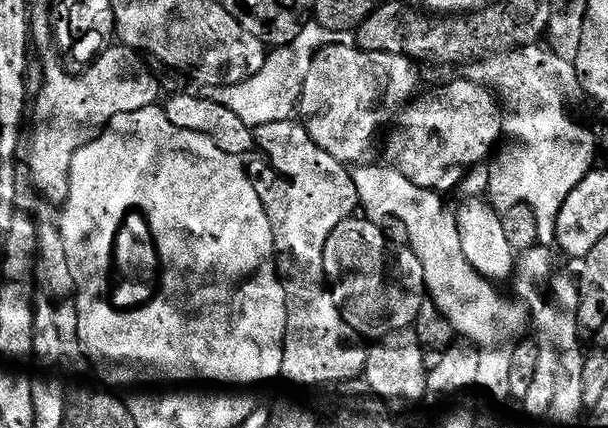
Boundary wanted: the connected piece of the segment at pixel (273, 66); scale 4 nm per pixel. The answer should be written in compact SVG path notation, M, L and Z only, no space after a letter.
M308 20L302 26L299 36L289 46L271 49L264 60L264 68L243 82L213 87L212 97L226 108L236 112L244 124L252 128L276 122L288 122L295 117L302 100L304 80L308 80L308 68L312 60L325 46L339 45L340 38L333 30L320 25L317 20Z

